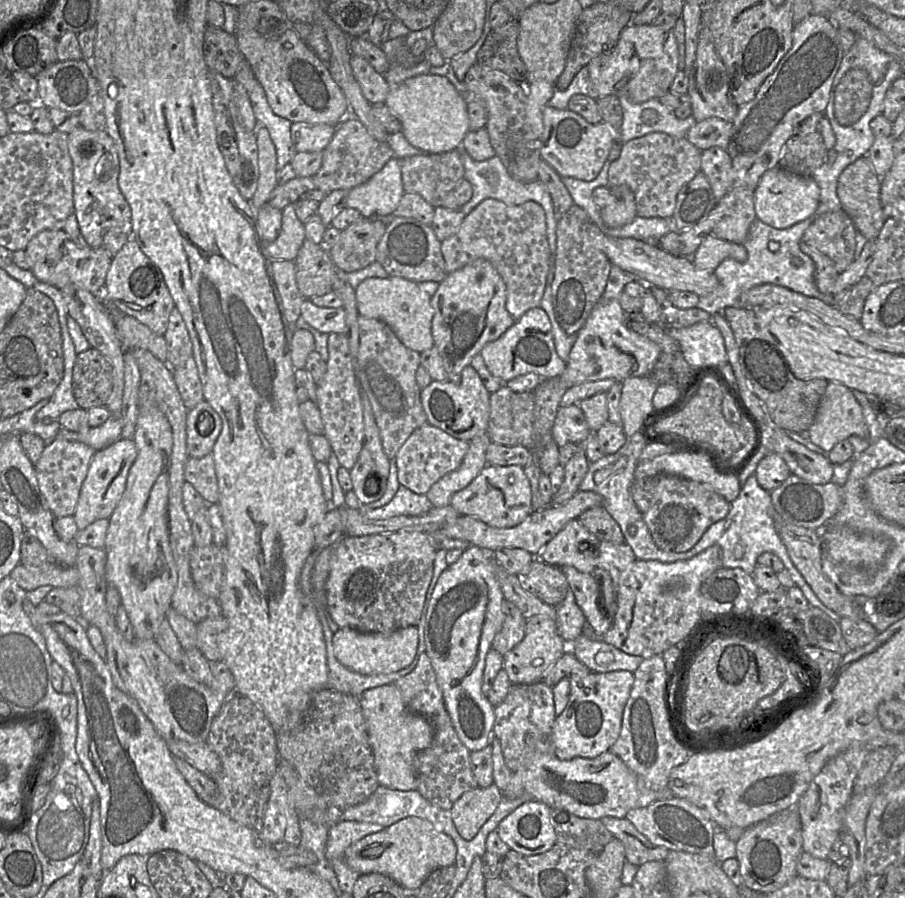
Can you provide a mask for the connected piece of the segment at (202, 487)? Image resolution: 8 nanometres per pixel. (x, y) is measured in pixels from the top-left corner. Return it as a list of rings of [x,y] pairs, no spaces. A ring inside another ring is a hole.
[[[212,454],[202,458],[189,457],[185,463],[184,477],[208,505],[218,503],[219,489]]]

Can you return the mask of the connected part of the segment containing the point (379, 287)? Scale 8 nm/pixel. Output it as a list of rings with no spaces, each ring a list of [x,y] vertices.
[[[395,276],[372,277],[357,286],[355,296],[358,314],[386,323],[408,349],[421,353],[434,346],[431,333],[433,318],[431,296],[421,291],[417,283]]]

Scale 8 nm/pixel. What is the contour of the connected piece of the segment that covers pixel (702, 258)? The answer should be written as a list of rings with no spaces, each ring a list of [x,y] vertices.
[[[710,234],[690,259],[696,268],[714,272],[719,264],[727,258],[745,262],[747,257],[747,250],[743,244],[721,240]]]

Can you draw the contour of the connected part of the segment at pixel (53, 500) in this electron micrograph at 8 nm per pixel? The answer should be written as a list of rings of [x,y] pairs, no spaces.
[[[57,438],[47,441],[46,447],[35,465],[35,471],[40,491],[56,518],[73,516],[75,513],[83,481],[96,452],[81,442]]]

